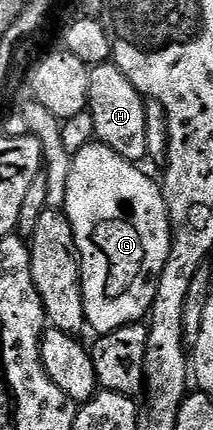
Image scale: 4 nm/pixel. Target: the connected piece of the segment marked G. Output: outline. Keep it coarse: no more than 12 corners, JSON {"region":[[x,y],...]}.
{"region":[[107,145],[63,208],[85,322],[140,323],[173,234],[158,180]]}

